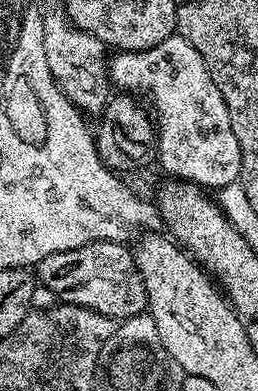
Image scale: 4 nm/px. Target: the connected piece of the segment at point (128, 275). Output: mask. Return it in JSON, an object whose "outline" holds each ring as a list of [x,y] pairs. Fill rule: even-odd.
{"outline":[[[97,239],[76,249],[64,249],[56,253],[48,253],[36,264],[36,279],[64,303],[72,303],[92,309],[96,313],[106,315],[115,321],[131,319],[133,315],[141,315],[146,311],[146,290],[140,277],[140,269],[136,269],[133,250],[127,244],[113,243],[107,239]]]}

